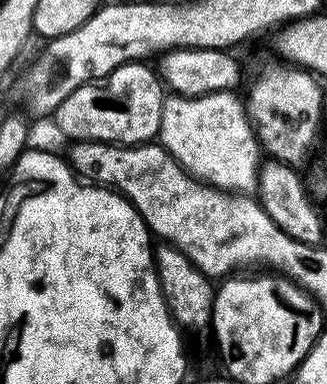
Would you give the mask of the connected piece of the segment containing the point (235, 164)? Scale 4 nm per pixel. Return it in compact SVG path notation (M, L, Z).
M228 90L198 97L167 96L158 139L164 149L195 178L225 192L252 195L259 188L262 150L247 106L237 95L237 92Z

